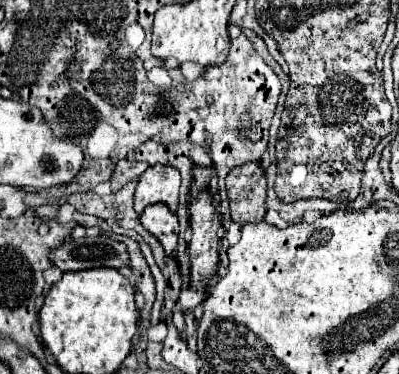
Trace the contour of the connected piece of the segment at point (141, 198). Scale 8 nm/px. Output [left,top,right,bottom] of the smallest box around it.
[135,163,181,215]

